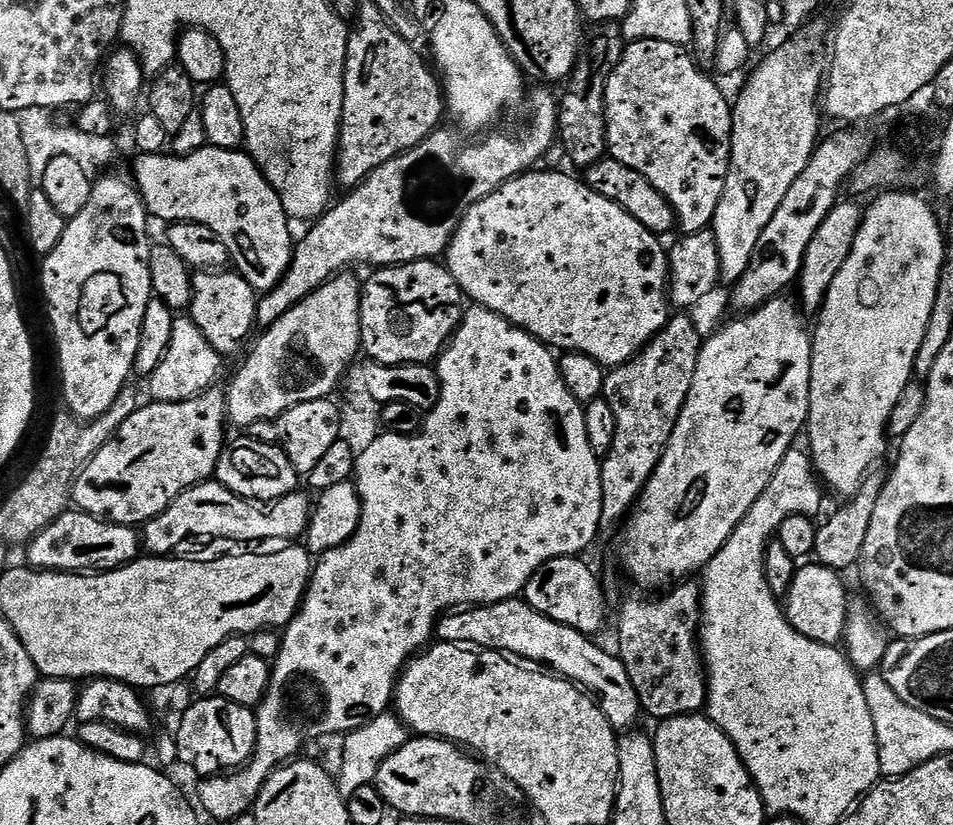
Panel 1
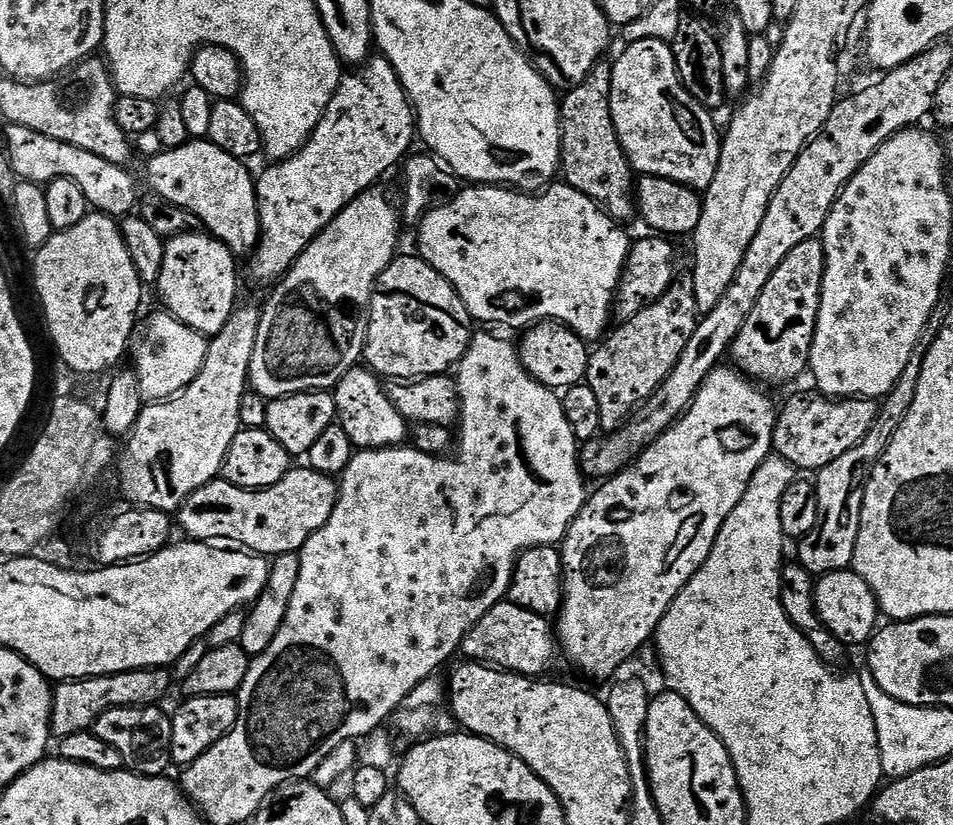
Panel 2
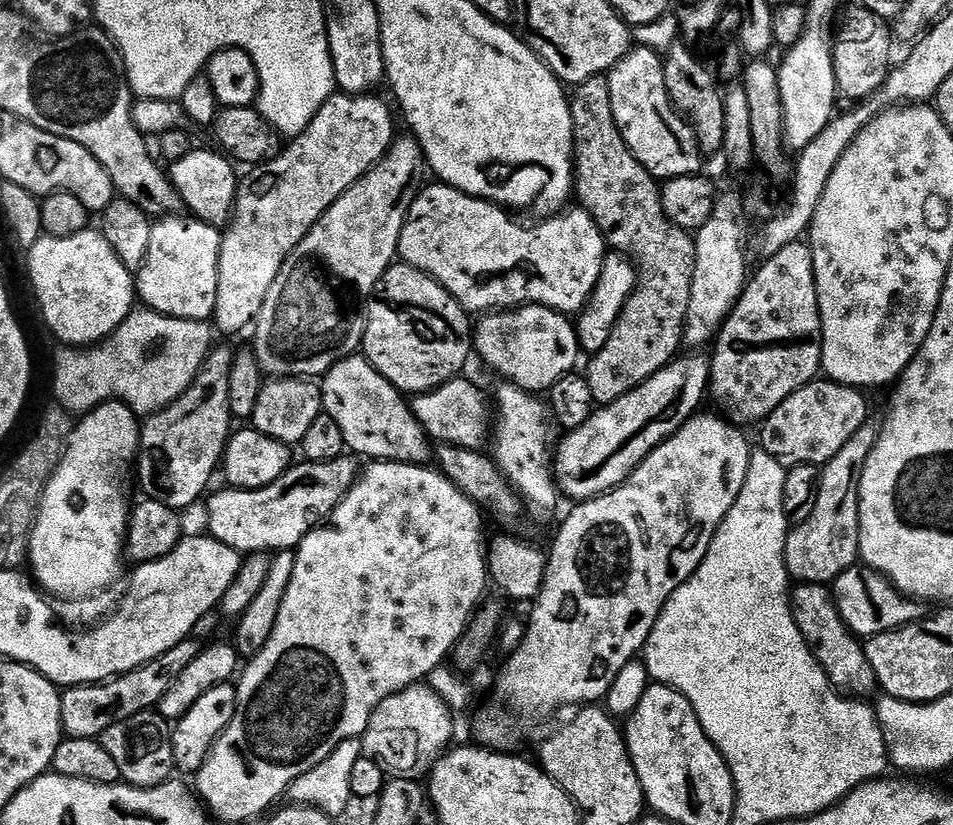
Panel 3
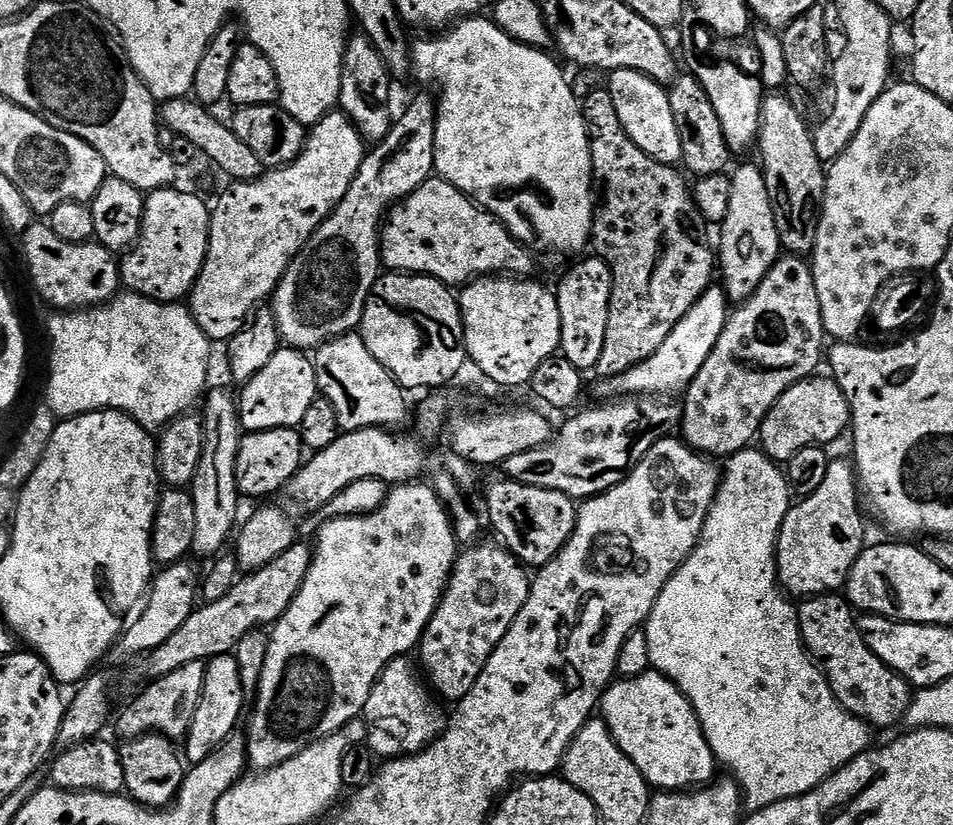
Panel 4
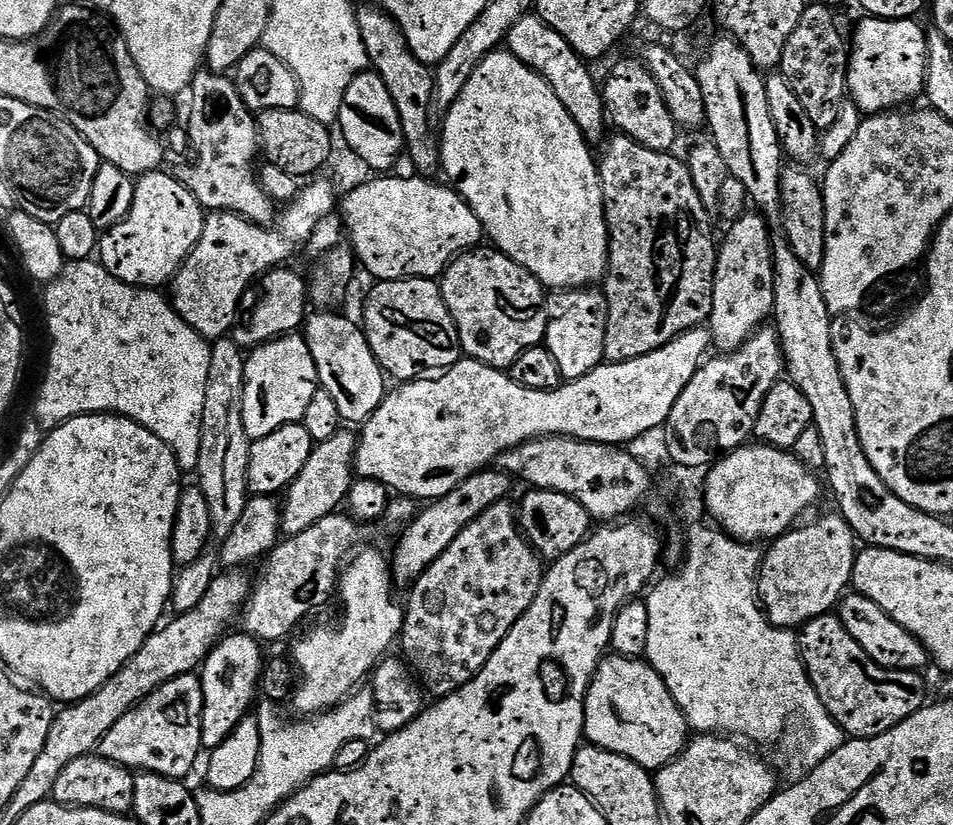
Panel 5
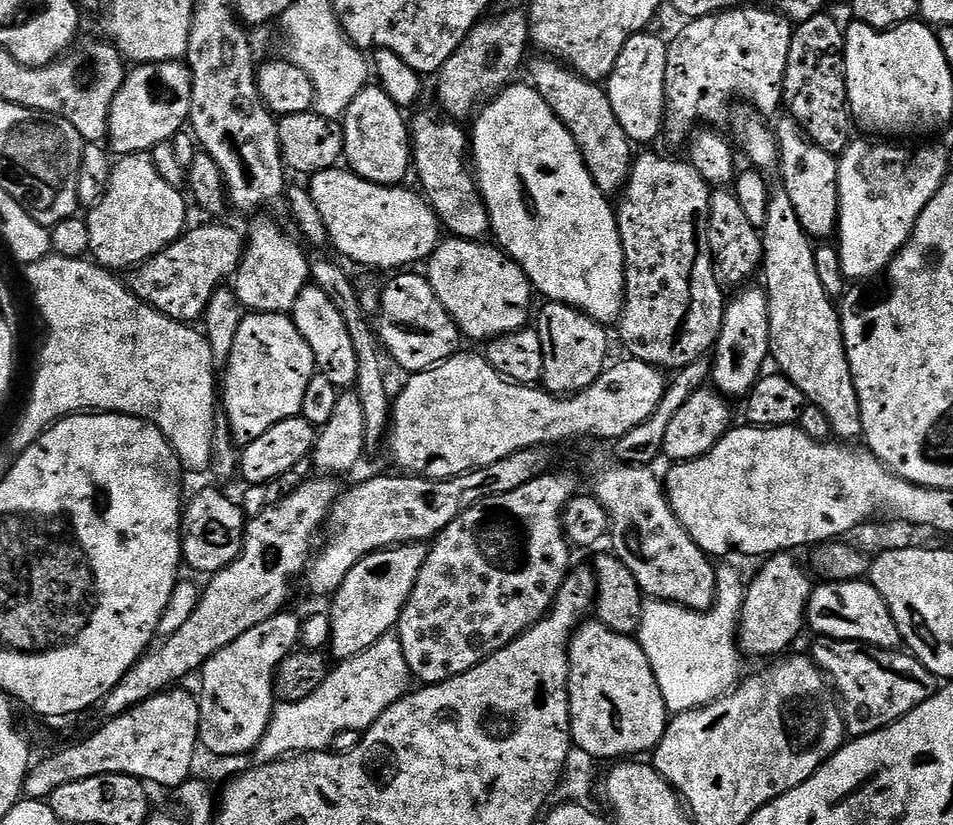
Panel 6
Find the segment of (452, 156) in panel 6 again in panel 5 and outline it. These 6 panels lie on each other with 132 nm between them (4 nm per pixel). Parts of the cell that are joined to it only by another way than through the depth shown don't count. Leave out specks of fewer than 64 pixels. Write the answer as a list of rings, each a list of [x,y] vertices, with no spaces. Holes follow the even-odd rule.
[[[359,5],[356,8],[356,21],[362,34],[362,42],[366,46],[368,63],[380,73],[382,82],[386,82],[386,90],[390,90],[390,98],[394,98],[394,106],[402,122],[406,156],[412,159],[413,166],[417,168],[413,169],[417,173],[432,174],[432,171],[440,168],[440,145],[437,137],[432,137],[432,124],[428,121],[434,116],[432,97],[436,94],[436,81],[433,69],[423,64],[410,50],[400,24],[383,8]]]

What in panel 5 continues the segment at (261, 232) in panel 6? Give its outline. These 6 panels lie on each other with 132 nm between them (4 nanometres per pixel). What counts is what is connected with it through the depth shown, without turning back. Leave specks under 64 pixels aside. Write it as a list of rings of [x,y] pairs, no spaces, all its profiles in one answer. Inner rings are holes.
[[[292,266],[271,268],[255,286],[246,290],[240,303],[238,322],[232,325],[230,339],[240,348],[251,350],[280,336],[299,333],[309,308],[310,288],[305,277],[303,280]]]

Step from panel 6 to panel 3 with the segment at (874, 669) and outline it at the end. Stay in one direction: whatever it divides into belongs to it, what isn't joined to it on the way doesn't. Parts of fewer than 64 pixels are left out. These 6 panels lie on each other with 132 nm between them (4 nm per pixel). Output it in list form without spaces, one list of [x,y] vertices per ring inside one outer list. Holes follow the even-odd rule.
[[[797,583],[791,589],[790,599],[794,622],[798,626],[798,630],[802,630],[802,638],[806,638],[814,658],[822,666],[822,670],[828,676],[828,681],[830,681],[832,687],[852,698],[868,698],[872,691],[877,691],[876,675],[864,653],[864,644],[858,639],[856,633],[851,632],[846,626],[836,601],[832,598],[831,587],[826,584]]]

